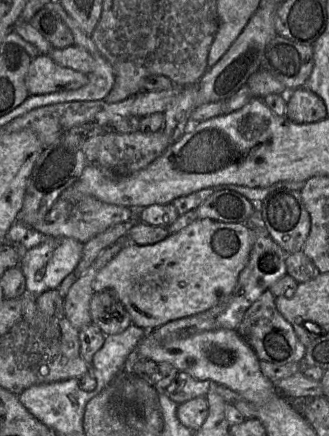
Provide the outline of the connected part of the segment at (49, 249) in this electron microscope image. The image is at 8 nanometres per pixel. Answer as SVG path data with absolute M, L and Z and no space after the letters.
M47 237L36 247L24 251L19 267L25 280L26 291L34 297L49 289L58 289L63 279L70 274L81 259L83 244L68 237Z

